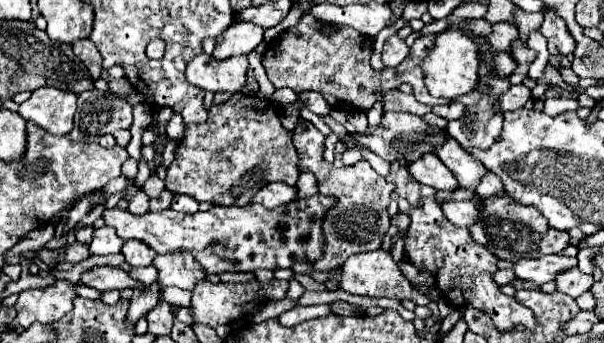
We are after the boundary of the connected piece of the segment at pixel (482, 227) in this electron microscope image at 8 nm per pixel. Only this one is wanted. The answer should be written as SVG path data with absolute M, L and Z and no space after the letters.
M508 193L482 199L478 221L472 227L468 227L472 239L478 245L484 245L486 249L490 249L494 255L498 255L498 259L518 261L528 257L542 257L548 253L560 253L564 247L570 245L570 235L566 231L556 231L556 229L550 229L548 225L544 231L536 231L536 229L540 227L536 227L534 213L530 213L530 209L524 209L520 203L512 201Z

